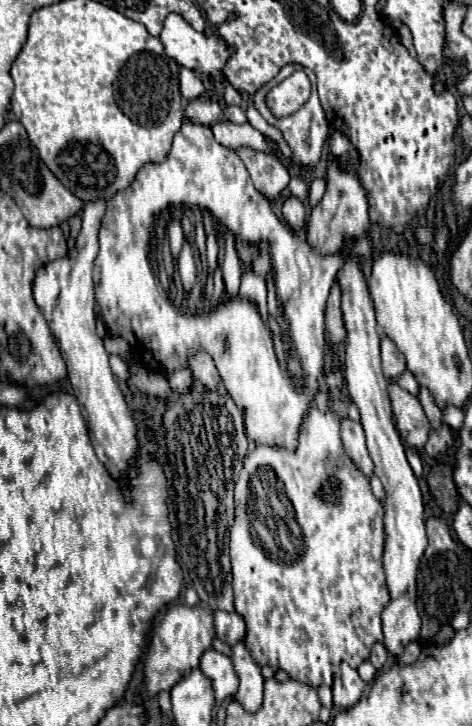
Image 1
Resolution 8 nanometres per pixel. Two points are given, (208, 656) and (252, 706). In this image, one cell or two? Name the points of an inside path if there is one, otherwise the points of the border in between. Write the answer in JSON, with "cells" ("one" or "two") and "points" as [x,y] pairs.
{"cells":"two","points":[[229,655],[235,675],[239,680],[238,689],[235,689],[235,694],[232,694],[230,700]]}

